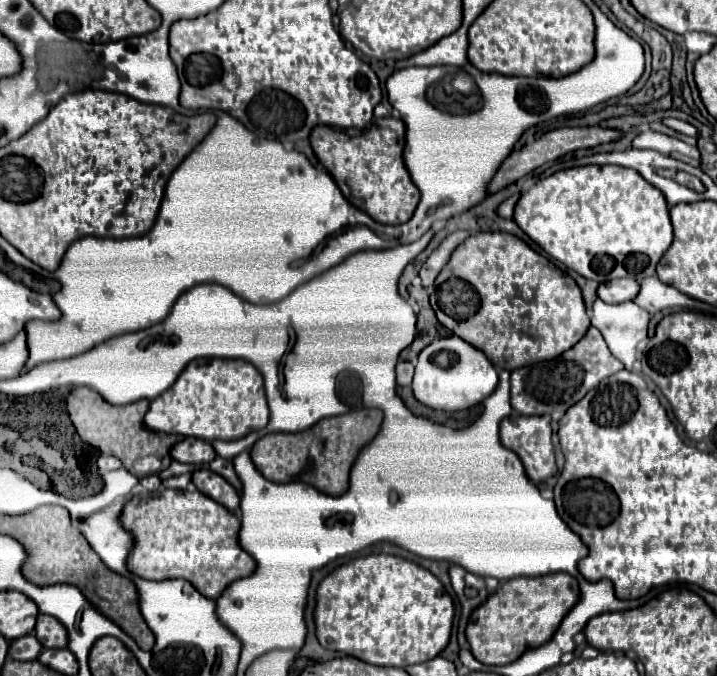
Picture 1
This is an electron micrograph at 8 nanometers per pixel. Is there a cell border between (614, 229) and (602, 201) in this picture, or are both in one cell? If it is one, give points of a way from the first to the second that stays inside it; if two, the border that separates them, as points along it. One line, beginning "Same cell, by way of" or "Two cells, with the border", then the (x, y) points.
Same cell, by way of (600, 209)

